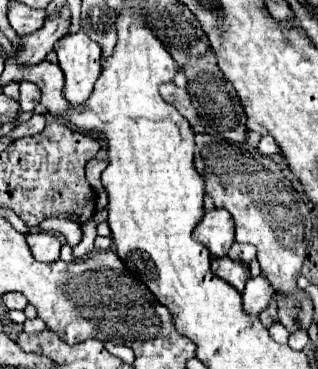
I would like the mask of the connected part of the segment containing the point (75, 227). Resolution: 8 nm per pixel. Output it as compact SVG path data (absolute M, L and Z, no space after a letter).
M49 218L42 221L39 226L40 229L44 231L55 231L61 233L71 247L79 244L82 239L81 225L70 220Z

